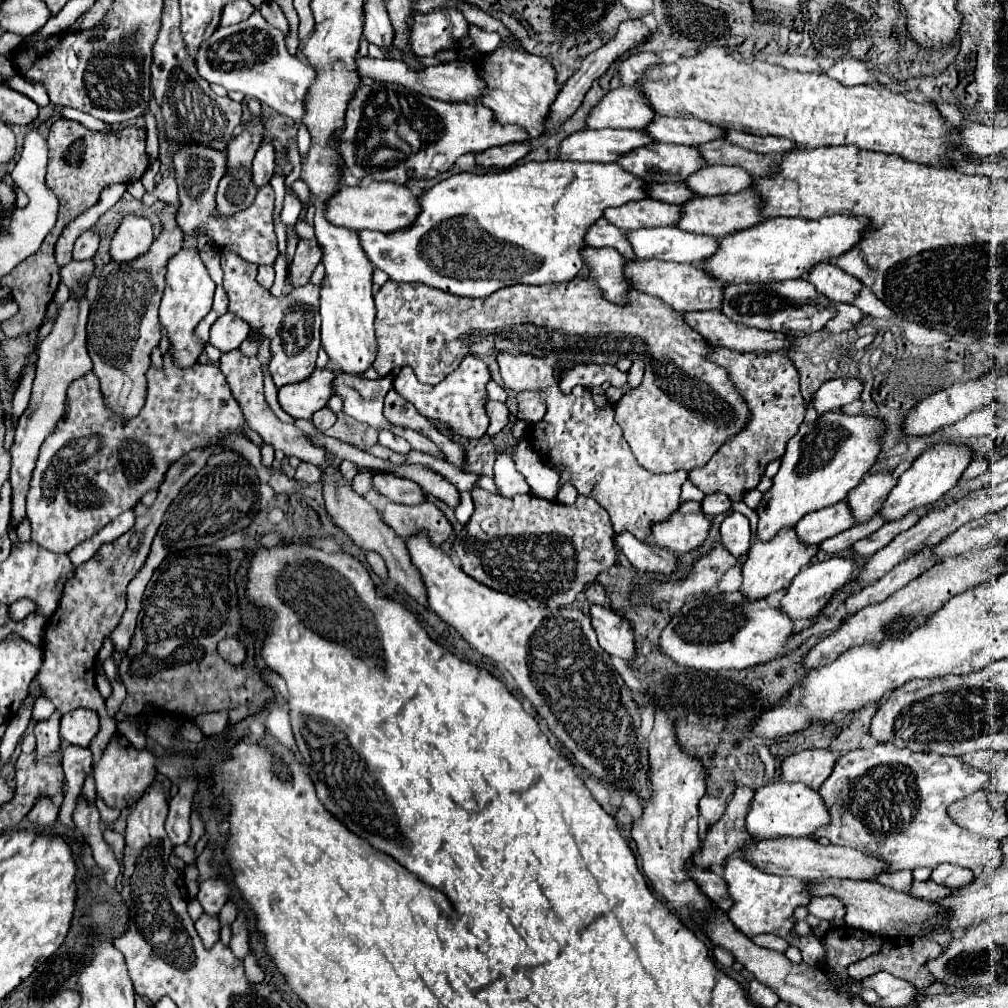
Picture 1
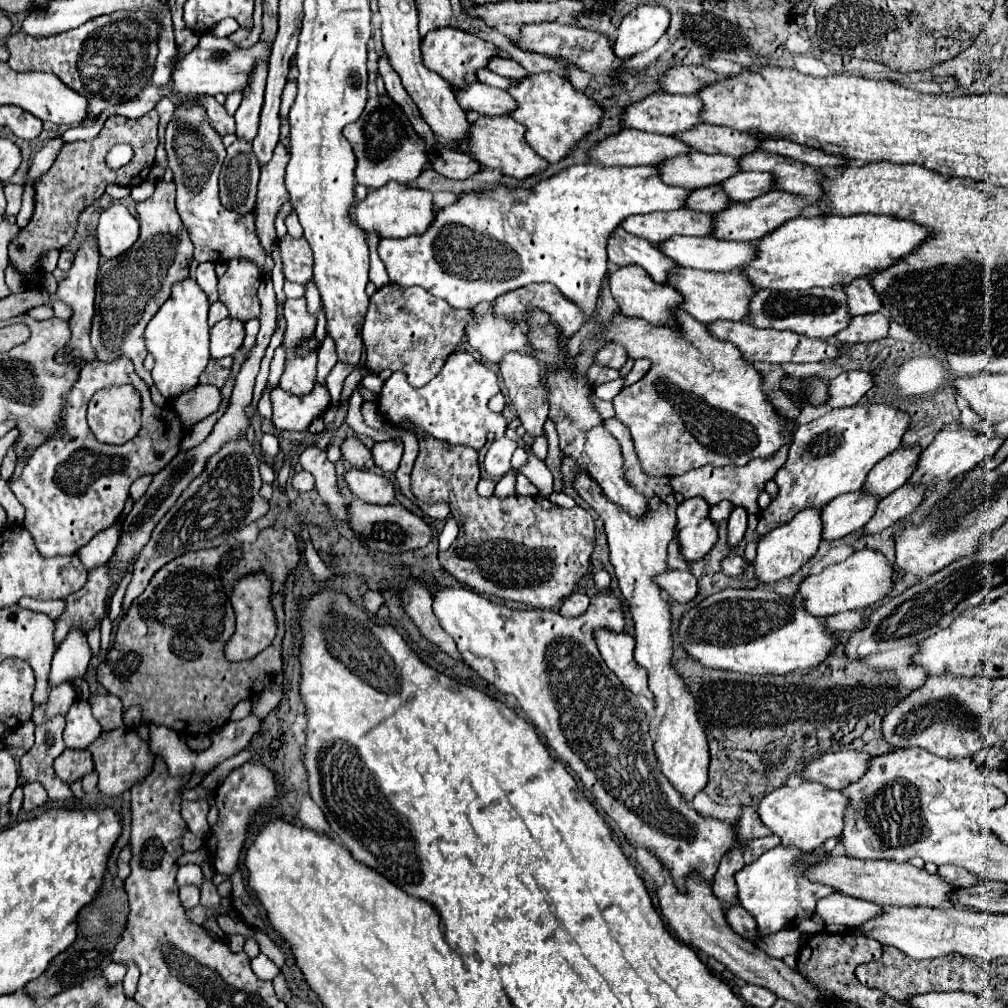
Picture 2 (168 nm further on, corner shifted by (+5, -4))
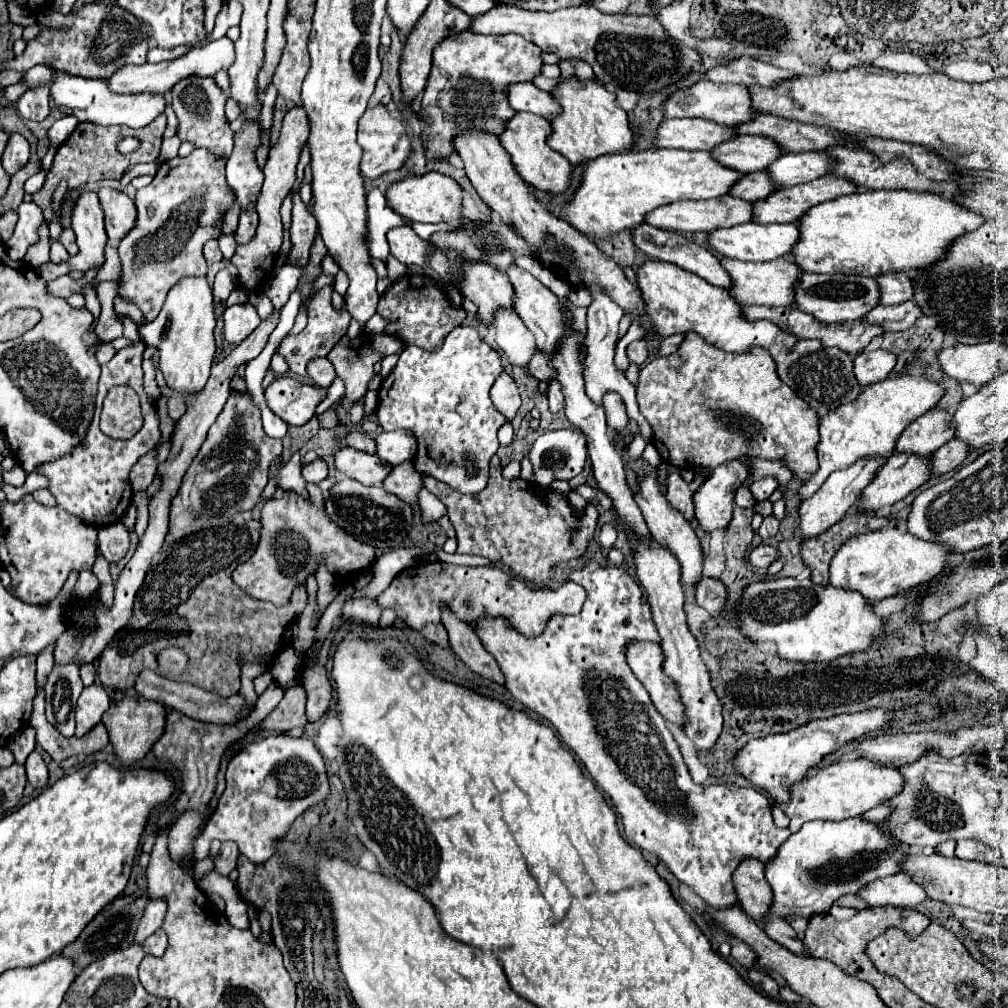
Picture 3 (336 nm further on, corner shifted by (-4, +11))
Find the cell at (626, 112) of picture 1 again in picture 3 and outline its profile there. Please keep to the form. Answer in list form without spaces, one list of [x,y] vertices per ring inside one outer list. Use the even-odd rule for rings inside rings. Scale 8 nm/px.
[[[702,79],[692,87],[682,87],[674,91],[662,103],[662,113],[664,117],[702,117],[718,125],[730,127],[736,123],[744,123],[752,117],[752,103],[750,103],[750,93],[744,85],[718,85]]]

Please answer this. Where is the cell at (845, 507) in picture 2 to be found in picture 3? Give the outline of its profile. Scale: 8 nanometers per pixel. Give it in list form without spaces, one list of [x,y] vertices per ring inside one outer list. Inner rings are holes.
[[[894,453],[886,463],[874,473],[870,483],[862,489],[856,509],[862,513],[870,509],[880,509],[884,505],[894,505],[904,499],[910,491],[918,489],[928,481],[928,457],[898,455]]]

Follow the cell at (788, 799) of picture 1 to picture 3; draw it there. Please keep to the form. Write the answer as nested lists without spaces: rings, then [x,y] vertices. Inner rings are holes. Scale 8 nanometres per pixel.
[[[842,759],[828,767],[818,769],[814,777],[804,777],[802,781],[790,787],[790,801],[786,807],[786,815],[790,817],[790,831],[796,833],[804,823],[822,819],[822,821],[842,821],[850,817],[858,817],[860,813],[880,805],[882,801],[894,797],[902,783],[902,775],[894,765],[878,765],[866,759]]]

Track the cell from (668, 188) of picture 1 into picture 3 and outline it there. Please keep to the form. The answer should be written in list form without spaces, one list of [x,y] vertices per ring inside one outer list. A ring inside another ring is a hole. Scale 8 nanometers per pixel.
[[[756,171],[756,173],[746,173],[742,179],[738,179],[730,187],[730,195],[744,201],[756,201],[762,197],[768,197],[774,189],[776,187],[772,187],[770,181],[766,181],[764,171]]]

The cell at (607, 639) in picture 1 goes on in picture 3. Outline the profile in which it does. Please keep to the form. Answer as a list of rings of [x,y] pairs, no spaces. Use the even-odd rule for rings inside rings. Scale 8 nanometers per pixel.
[[[632,641],[626,647],[626,661],[636,677],[642,681],[646,691],[650,693],[656,709],[676,725],[682,725],[684,705],[678,697],[678,689],[672,679],[662,673],[662,655],[660,645],[652,641]]]

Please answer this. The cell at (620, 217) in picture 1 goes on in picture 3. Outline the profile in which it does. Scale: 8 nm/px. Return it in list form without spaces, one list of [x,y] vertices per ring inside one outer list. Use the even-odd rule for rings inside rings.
[[[722,195],[716,199],[702,199],[702,201],[694,201],[694,199],[682,199],[682,201],[674,201],[670,205],[662,205],[650,213],[646,213],[644,221],[654,225],[654,227],[662,227],[662,229],[670,229],[670,231],[712,231],[712,229],[720,229],[720,227],[734,227],[740,223],[750,221],[752,209],[748,201],[730,197],[730,195]]]

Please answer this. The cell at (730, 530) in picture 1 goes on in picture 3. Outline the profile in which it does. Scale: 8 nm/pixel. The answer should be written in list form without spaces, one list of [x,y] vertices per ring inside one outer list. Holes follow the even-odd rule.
[[[764,477],[764,481],[754,481],[754,483],[750,485],[750,491],[752,491],[754,501],[758,503],[758,501],[768,499],[776,487],[778,487],[778,483],[774,481],[774,477]]]

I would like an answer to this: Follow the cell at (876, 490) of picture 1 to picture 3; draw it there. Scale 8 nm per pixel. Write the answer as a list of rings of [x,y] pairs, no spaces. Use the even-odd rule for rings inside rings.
[[[930,409],[926,415],[908,425],[908,429],[898,437],[894,451],[916,457],[932,455],[954,437],[954,425],[950,425],[950,421],[950,413],[942,409]]]

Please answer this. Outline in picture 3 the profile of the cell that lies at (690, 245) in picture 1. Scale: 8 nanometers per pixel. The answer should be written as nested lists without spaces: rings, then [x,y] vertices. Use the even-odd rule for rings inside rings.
[[[742,223],[742,225],[734,225],[730,229],[714,229],[708,233],[708,245],[724,255],[724,257],[732,257],[732,259],[740,259],[740,261],[770,261],[770,259],[778,259],[790,253],[792,245],[798,241],[798,227],[794,223],[786,223],[786,225],[758,225],[758,223]]]

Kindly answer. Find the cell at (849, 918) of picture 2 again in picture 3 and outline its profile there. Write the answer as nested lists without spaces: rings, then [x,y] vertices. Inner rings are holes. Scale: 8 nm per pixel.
[[[902,873],[870,881],[856,895],[862,901],[866,901],[870,907],[876,907],[876,905],[914,907],[926,899],[924,889]]]

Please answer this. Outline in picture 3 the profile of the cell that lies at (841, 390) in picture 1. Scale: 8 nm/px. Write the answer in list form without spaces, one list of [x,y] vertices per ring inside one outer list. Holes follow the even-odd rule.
[[[884,349],[862,351],[854,357],[854,375],[860,387],[866,387],[870,383],[878,383],[886,379],[894,365],[896,365],[896,357],[890,351]]]

